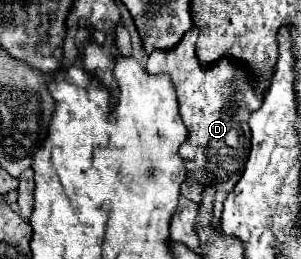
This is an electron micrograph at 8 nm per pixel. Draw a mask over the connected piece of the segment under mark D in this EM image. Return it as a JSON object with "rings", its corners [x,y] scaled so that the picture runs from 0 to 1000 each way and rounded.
{"rings":[[[638,104],[611,143],[558,197],[518,189],[498,205],[485,274],[492,282],[558,282],[591,359],[591,405],[605,467],[631,514],[631,537],[598,568],[598,598],[625,653],[625,683],[605,707],[605,753],[638,776],[664,776],[691,714],[718,722],[711,846],[731,846],[738,784],[764,730],[784,714],[817,606],[831,583],[831,444],[870,405],[877,359],[850,359],[850,297],[831,282],[824,251],[777,236],[764,220],[731,220],[704,251],[671,251],[651,212],[658,104]]]}

